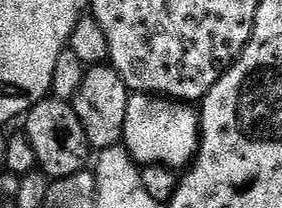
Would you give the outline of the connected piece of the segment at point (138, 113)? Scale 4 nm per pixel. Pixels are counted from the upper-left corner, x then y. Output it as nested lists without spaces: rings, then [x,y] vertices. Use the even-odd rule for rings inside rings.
[[[130,95],[127,122],[123,122],[123,146],[138,165],[166,164],[174,170],[184,169],[193,163],[202,139],[201,117],[196,107],[163,96]]]

